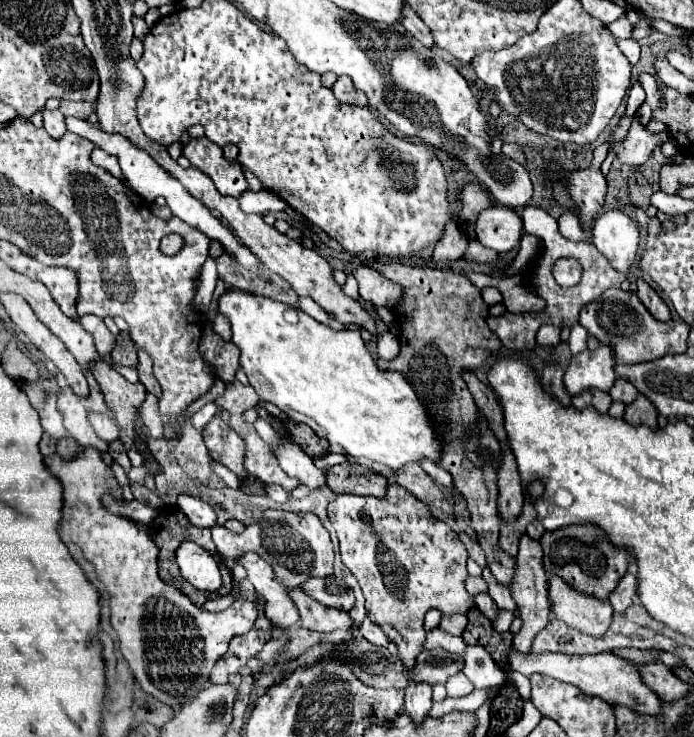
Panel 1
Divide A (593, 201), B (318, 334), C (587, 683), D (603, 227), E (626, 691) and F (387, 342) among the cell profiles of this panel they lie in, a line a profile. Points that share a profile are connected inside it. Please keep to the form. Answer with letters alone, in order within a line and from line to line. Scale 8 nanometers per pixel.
A
B
C E
D
F

